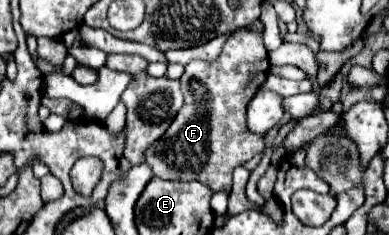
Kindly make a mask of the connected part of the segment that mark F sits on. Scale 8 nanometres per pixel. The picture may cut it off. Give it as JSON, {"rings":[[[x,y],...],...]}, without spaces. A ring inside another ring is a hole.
{"rings":[[[248,26],[232,30],[214,62],[192,60],[180,78],[184,106],[162,138],[148,146],[144,162],[162,180],[198,180],[212,192],[232,188],[232,172],[264,150],[264,138],[246,130],[246,108],[270,70],[262,32]]]}

